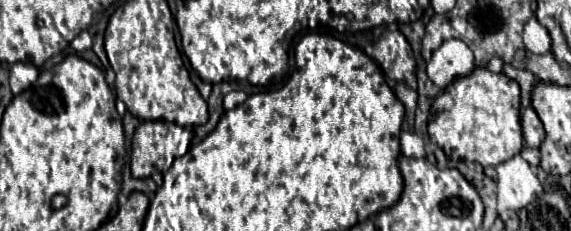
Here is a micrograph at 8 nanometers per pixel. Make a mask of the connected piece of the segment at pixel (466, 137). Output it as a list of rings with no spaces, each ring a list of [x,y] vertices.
[[[476,68],[472,76],[454,80],[432,102],[428,120],[430,138],[454,160],[470,160],[486,166],[498,166],[520,154],[524,148],[520,126],[520,88],[504,74]]]

